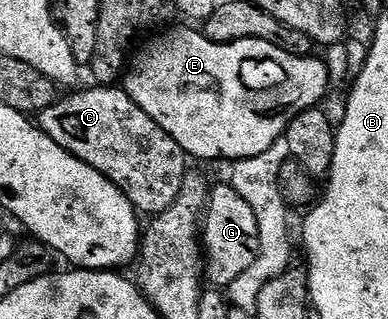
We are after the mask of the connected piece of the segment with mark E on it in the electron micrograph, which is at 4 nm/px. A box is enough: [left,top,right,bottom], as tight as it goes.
[123,30,331,161]

